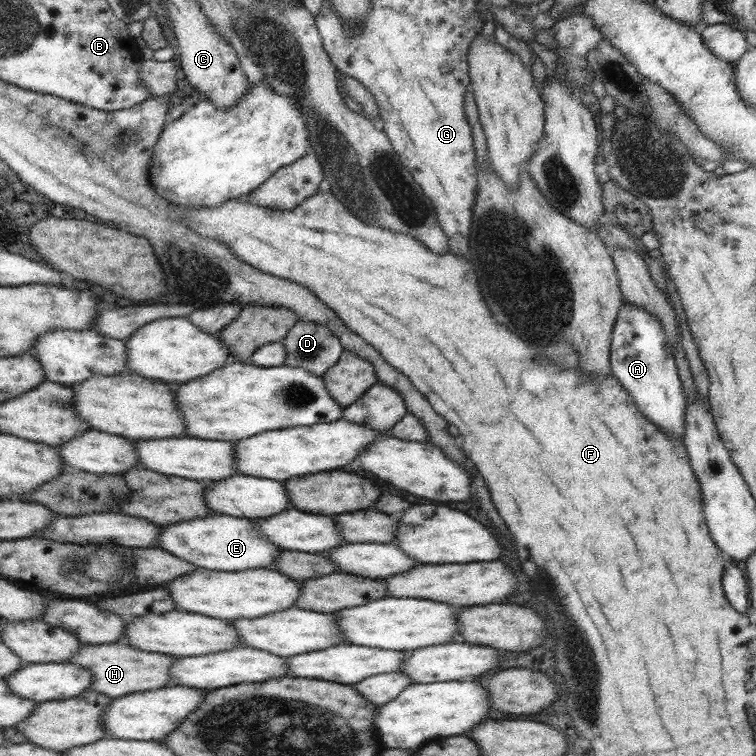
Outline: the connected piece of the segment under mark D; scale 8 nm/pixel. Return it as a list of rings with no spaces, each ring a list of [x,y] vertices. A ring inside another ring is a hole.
[[[298,320],[281,342],[285,348],[284,366],[305,369],[315,377],[322,377],[326,371],[334,367],[344,350],[342,342],[334,336],[329,328],[323,324],[303,322],[303,320]]]

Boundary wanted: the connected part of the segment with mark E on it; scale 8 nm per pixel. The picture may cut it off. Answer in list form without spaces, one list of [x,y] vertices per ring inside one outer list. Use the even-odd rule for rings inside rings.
[[[213,513],[194,520],[181,520],[179,523],[159,527],[157,549],[165,550],[186,560],[197,568],[235,572],[253,568],[273,568],[277,553],[281,548],[271,544],[259,532],[249,519]]]

